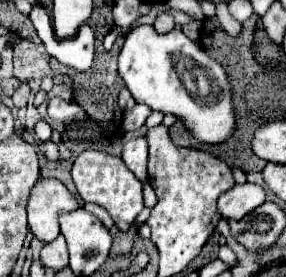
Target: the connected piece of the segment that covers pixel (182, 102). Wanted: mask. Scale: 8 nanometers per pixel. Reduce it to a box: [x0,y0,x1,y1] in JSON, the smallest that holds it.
[118,24,234,144]

